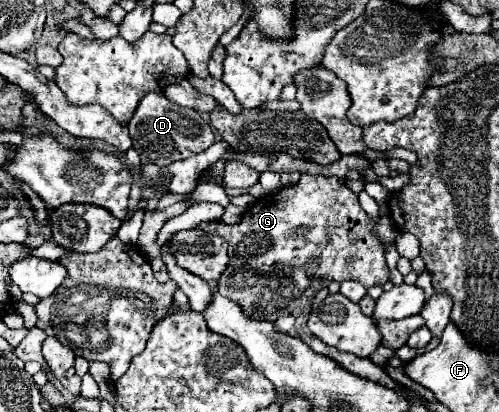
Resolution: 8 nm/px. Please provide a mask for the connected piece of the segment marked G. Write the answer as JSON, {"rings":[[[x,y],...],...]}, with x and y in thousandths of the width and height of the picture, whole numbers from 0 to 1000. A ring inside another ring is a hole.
{"rings":[[[605,422],[597,447],[569,451],[565,461],[513,485],[477,544],[457,549],[445,534],[433,534],[401,539],[397,553],[437,568],[461,592],[461,641],[449,670],[441,670],[433,704],[453,723],[473,728],[489,762],[553,786],[561,806],[609,825],[629,854],[673,874],[697,903],[737,922],[745,917],[745,927],[770,932],[814,961],[806,932],[786,922],[766,888],[657,845],[617,806],[613,786],[629,714],[645,694],[657,694],[661,680],[717,680],[737,699],[770,694],[782,680],[766,597],[766,587],[790,587],[794,578],[794,553],[782,529],[762,529],[758,549],[749,549],[721,505],[717,476],[681,432]]]}

